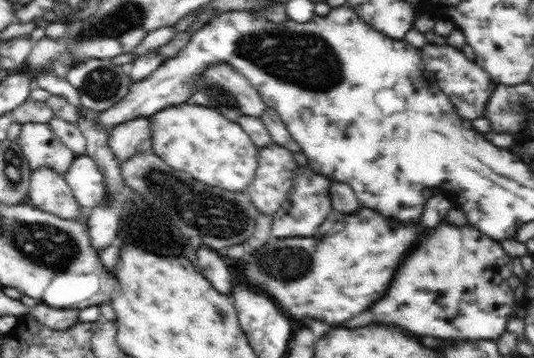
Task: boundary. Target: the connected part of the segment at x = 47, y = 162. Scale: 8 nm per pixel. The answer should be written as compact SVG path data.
M22 124L17 142L32 170L50 168L56 175L64 176L76 159L48 124Z

